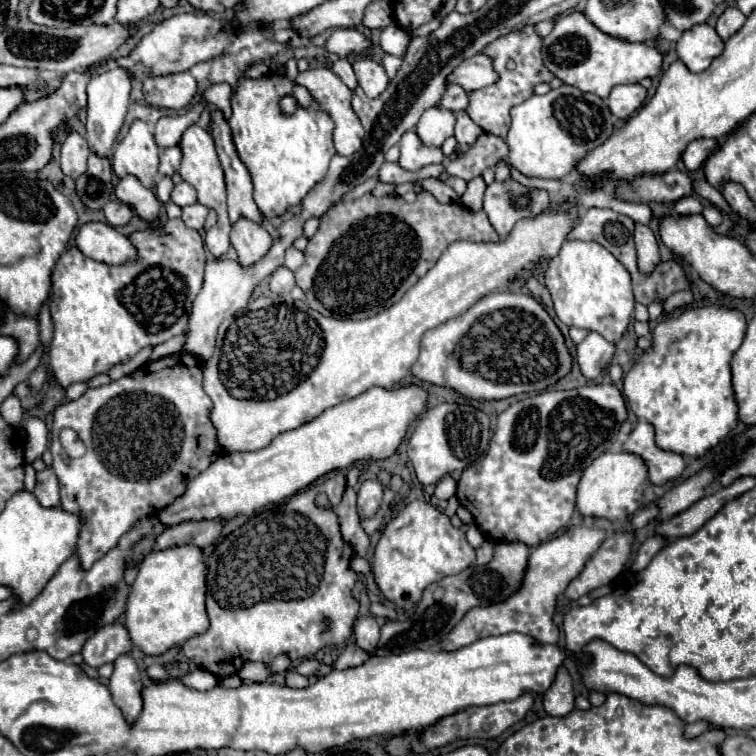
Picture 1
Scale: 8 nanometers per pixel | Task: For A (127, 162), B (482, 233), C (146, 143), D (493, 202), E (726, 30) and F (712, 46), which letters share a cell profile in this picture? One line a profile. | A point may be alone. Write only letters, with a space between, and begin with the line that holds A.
A C
B
D
E
F

